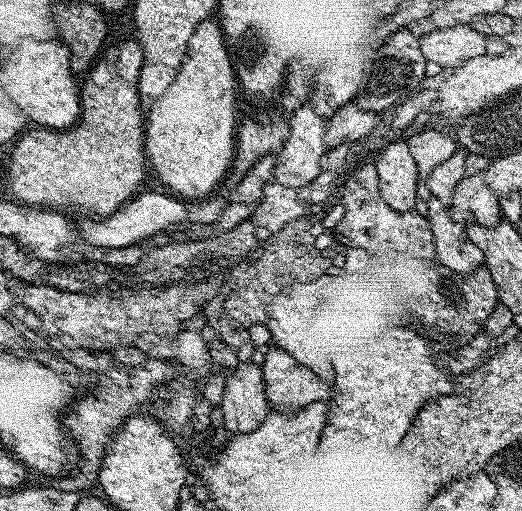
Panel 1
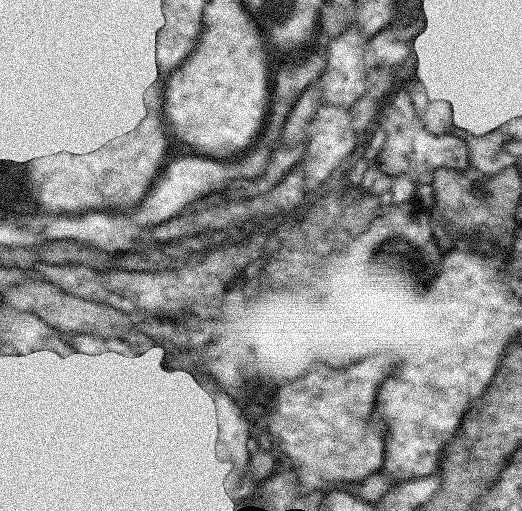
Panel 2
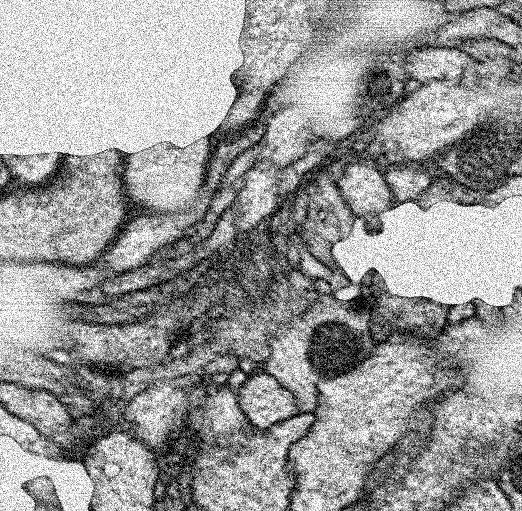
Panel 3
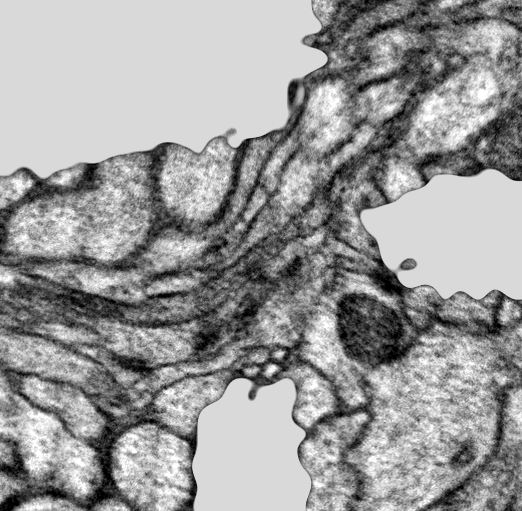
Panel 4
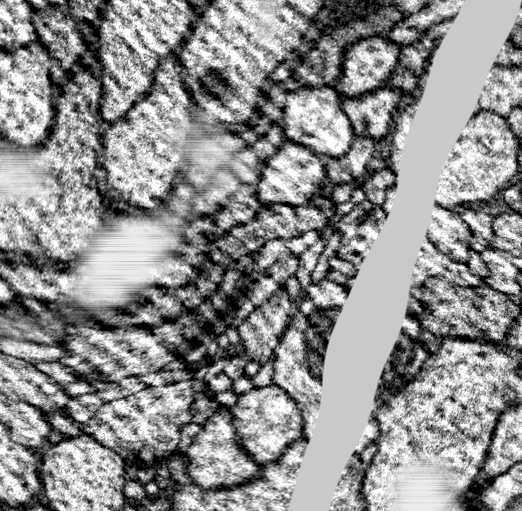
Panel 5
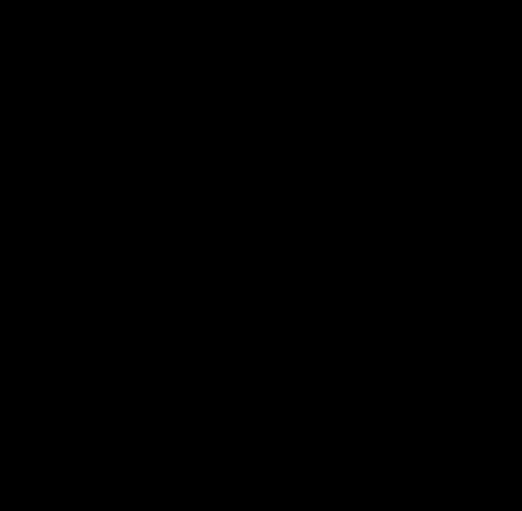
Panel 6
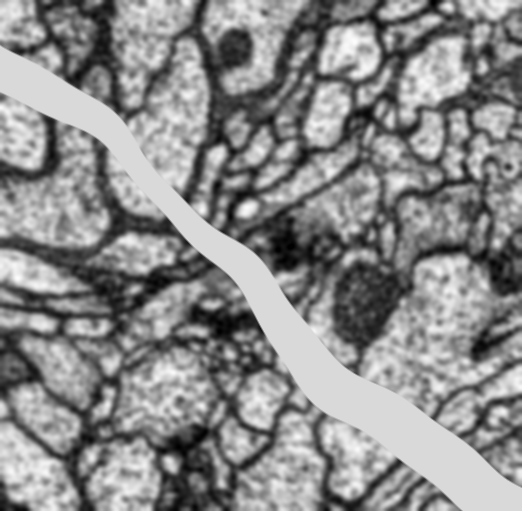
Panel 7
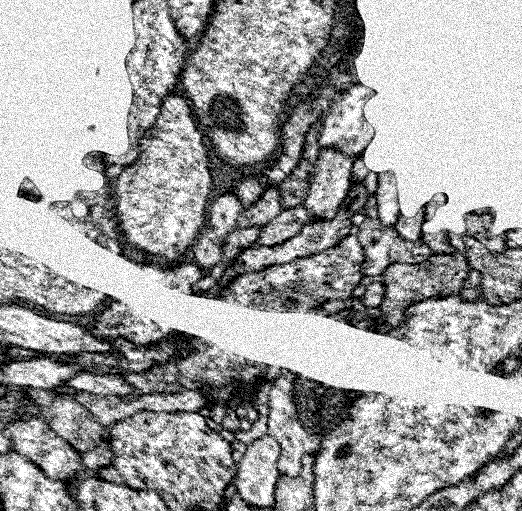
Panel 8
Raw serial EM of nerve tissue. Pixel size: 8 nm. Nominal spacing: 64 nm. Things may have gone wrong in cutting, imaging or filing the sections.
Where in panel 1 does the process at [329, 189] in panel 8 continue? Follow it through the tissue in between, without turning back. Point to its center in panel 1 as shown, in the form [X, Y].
[279, 208]

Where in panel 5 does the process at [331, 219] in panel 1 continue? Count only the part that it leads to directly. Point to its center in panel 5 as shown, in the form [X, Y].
[342, 195]

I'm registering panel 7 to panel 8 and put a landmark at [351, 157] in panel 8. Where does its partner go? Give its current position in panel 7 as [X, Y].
[359, 75]

